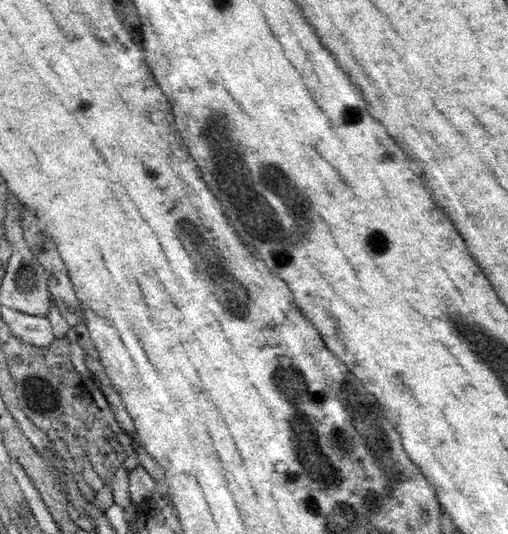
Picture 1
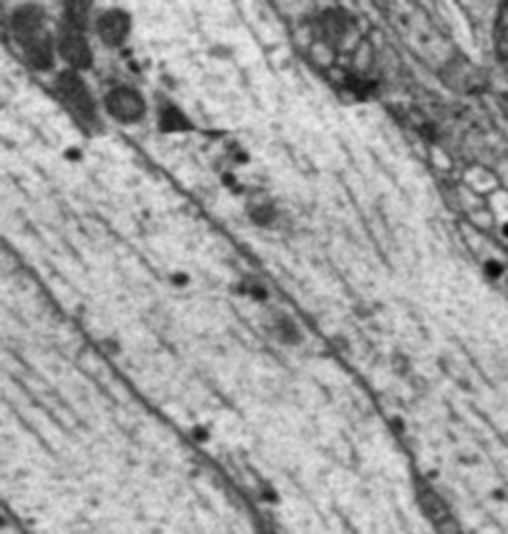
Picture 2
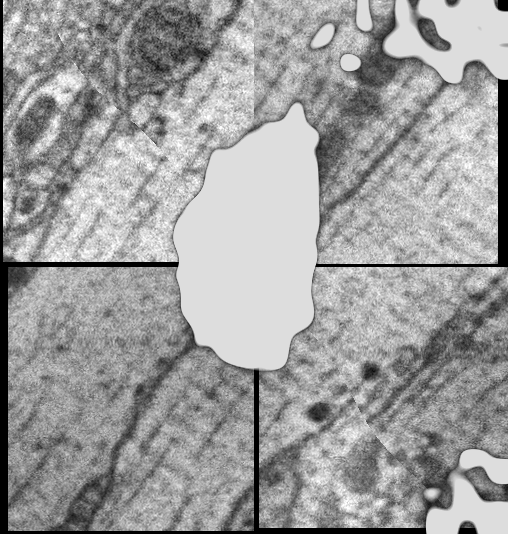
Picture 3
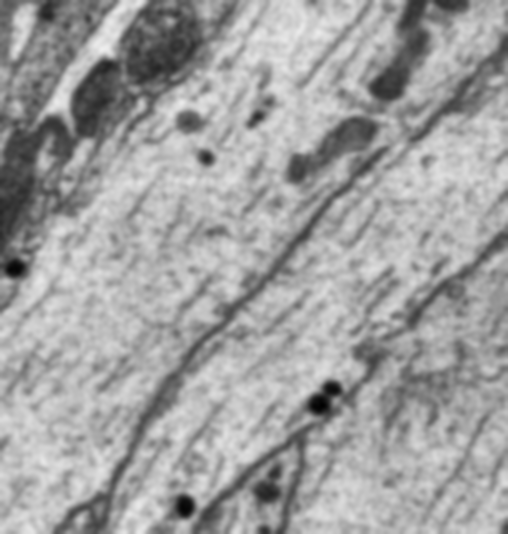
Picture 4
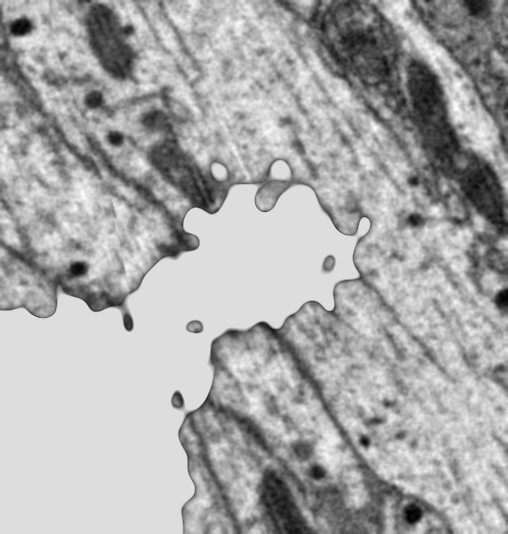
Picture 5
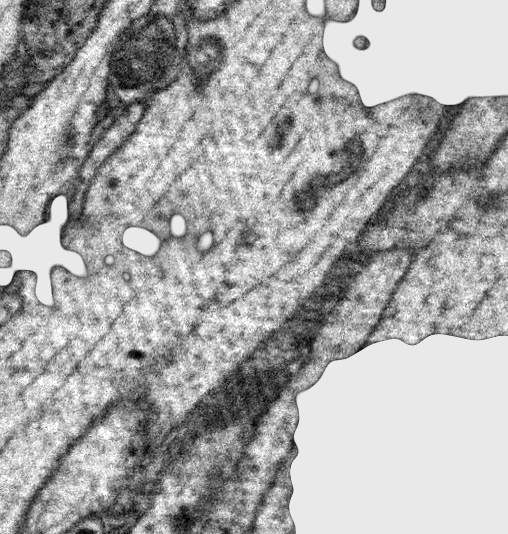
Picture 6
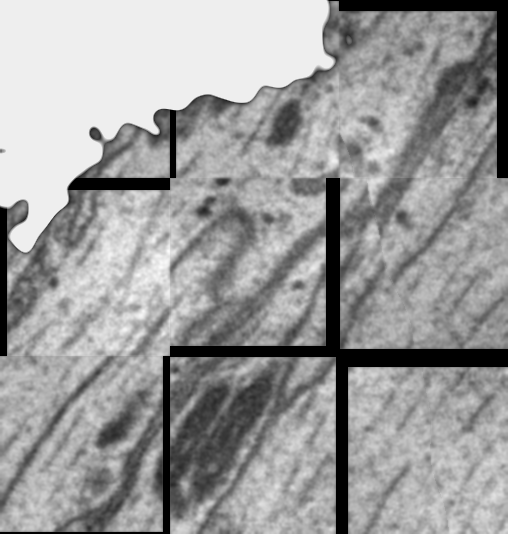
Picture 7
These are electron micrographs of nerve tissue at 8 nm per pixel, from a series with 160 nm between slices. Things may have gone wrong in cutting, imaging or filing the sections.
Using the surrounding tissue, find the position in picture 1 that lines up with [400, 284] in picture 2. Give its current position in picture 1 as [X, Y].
[128, 229]

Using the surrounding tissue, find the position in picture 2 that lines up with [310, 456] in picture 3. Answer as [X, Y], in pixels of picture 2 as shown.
[208, 469]

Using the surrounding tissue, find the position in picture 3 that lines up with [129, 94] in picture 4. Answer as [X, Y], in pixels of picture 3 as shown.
[129, 98]

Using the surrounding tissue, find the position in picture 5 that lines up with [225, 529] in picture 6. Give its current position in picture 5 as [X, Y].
[280, 517]

